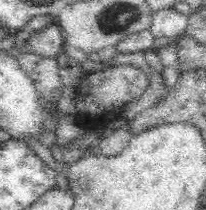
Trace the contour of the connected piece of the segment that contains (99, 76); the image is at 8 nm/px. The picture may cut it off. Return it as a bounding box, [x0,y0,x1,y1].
[71,64,149,131]

